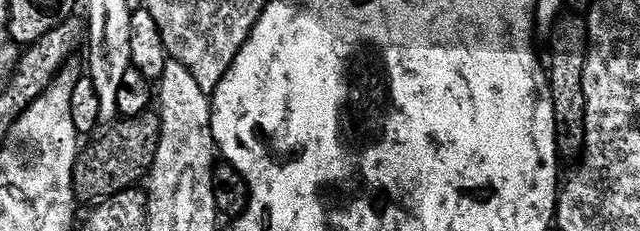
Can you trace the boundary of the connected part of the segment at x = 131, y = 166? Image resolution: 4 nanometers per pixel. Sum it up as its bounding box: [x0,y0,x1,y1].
[74,112,160,204]

